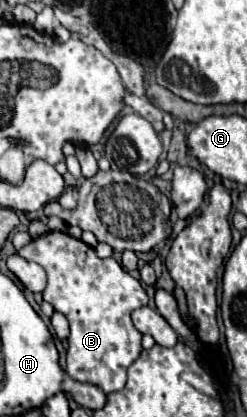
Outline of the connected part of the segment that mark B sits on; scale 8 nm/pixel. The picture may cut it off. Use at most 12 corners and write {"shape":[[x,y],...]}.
{"shape":[[64,232],[18,254],[70,322],[66,372],[122,390],[148,304],[114,258]]}

